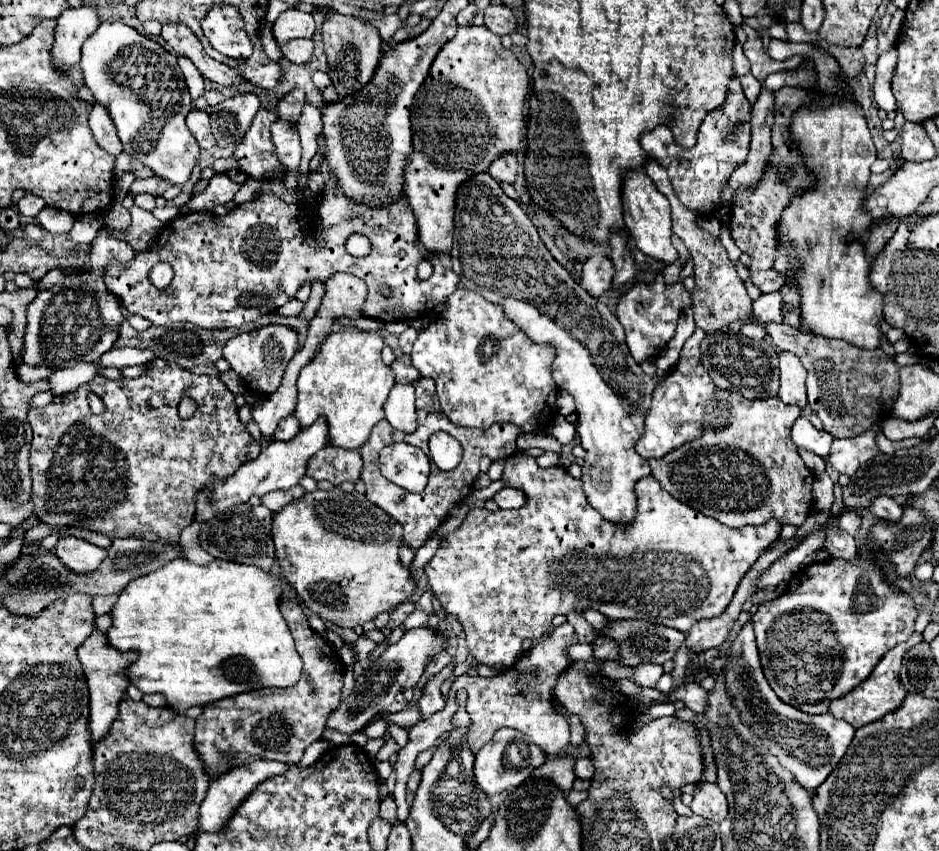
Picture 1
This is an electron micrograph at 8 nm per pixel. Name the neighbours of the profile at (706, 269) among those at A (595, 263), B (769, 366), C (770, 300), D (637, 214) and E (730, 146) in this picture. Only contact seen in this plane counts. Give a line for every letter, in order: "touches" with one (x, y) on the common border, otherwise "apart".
A: apart
B: touches (715, 331)
C: touches (750, 309)
D: touches (664, 195)
E: touches (672, 186)

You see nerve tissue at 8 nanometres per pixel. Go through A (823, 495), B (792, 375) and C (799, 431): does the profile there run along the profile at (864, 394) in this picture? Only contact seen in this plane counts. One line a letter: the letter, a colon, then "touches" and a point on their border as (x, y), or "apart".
A: apart
B: touches (804, 369)
C: touches (829, 433)

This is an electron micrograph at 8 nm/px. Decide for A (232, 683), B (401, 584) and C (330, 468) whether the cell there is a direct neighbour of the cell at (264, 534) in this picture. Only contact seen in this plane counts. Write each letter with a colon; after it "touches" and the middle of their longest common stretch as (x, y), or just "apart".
A: touches (243, 563)
B: touches (272, 537)
C: apart

